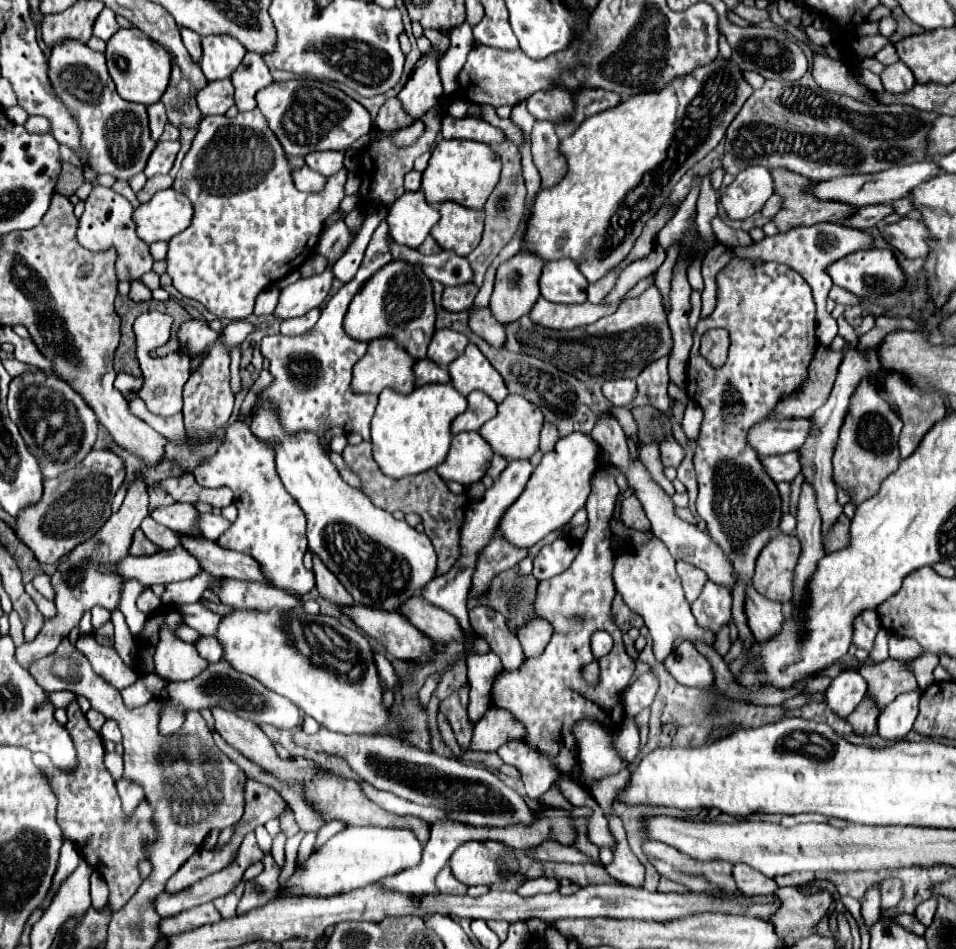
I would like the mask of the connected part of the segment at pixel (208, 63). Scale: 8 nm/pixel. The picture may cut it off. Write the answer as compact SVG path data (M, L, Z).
M205 36L201 45L201 70L209 82L229 78L245 56L245 48L231 36Z

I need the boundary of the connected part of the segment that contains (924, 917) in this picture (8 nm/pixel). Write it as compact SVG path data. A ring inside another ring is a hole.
M929 898L929 900L925 900L925 902L921 902L921 904L917 906L915 916L917 916L917 920L919 920L921 924L929 926L931 920L933 920L933 916L935 916L935 910L937 910L937 898Z

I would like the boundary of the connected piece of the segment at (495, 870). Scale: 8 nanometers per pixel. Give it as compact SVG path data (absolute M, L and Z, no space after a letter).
M469 840L449 860L453 876L467 884L491 886L519 874L519 860L513 850L497 840Z

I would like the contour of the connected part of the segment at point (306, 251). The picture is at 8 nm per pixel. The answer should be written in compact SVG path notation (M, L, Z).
M259 108L239 112L235 118L205 116L201 120L191 150L183 158L183 166L173 182L173 188L191 200L193 220L189 228L169 240L165 258L167 274L185 298L201 302L217 318L243 320L253 314L255 298L261 290L295 272L315 252L325 218L333 214L345 198L347 170L343 168L329 177L321 194L307 194L297 190L291 178L291 174L303 164L305 160L301 156L285 156L283 146L267 126Z

